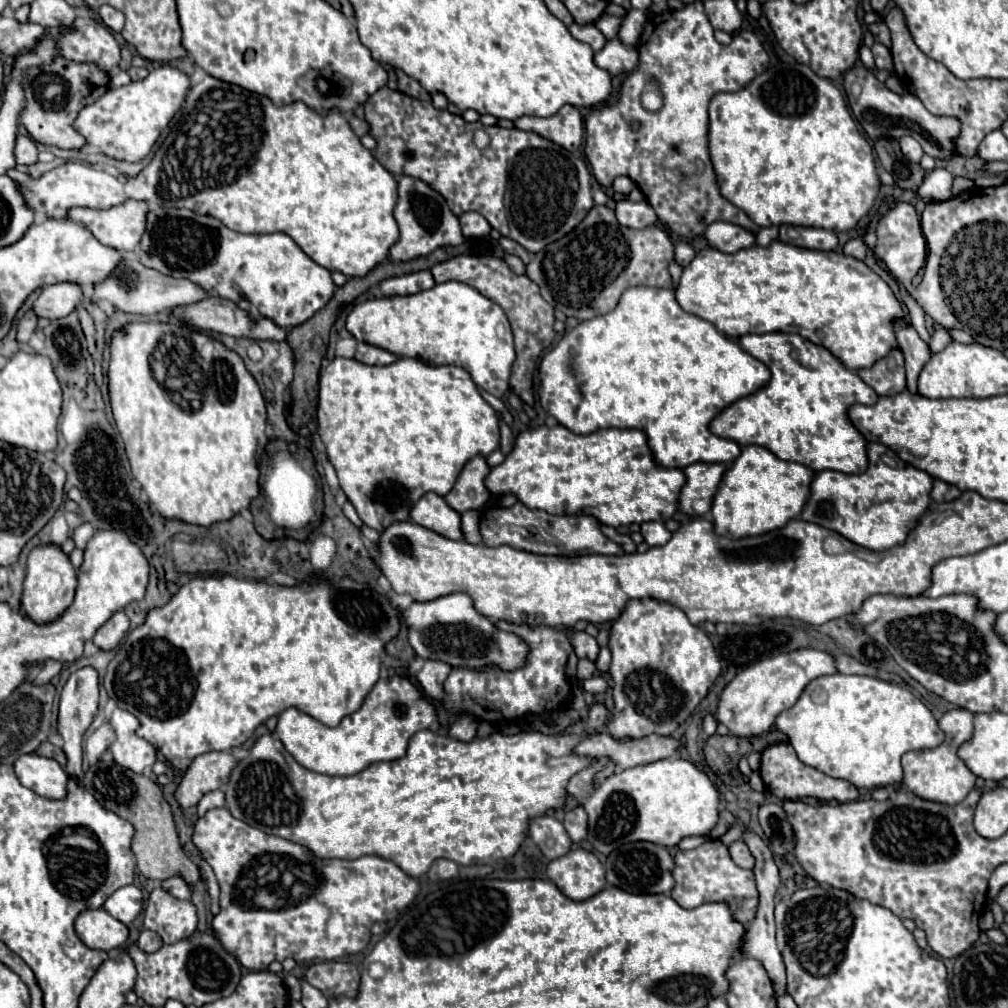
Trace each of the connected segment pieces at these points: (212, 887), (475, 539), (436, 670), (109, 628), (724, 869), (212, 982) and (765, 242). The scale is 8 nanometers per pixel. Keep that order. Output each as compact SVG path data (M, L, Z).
M198 857L196 858L196 862L199 865L202 873L204 874L204 877L207 881L207 887L208 887L208 893L211 896L212 904L211 904L211 912L213 915L217 915L220 911L220 905L219 905L219 895L220 895L220 887L217 882L217 879L215 877L215 874L212 870L212 868L208 865L208 863Z
M466 511L462 515L462 531L464 531L464 539L468 543L482 543L482 535L480 535L480 529L478 529L478 513L476 511Z
M432 659L426 661L422 671L416 675L426 695L430 695L432 699L442 699L442 683L448 677L450 669L452 667L444 661L432 661Z
M116 611L116 613L96 631L96 635L94 635L92 641L94 641L100 649L108 651L108 649L114 649L114 647L120 643L120 639L126 635L128 629L130 629L130 621L128 621L126 613L124 613L124 611Z
M708 839L704 845L692 851L678 851L674 855L674 879L676 885L672 889L672 897L684 907L694 909L702 903L712 901L724 901L734 909L734 915L738 921L748 923L754 919L756 905L758 905L758 891L754 883L754 873L748 869L742 869L730 859L728 845L724 845L720 839Z
M196 931L192 937L182 939L174 945L162 945L156 953L144 953L136 945L130 945L126 953L130 955L138 971L134 985L136 995L154 1007L162 1007L168 999L178 999L184 1005L202 1007L206 1003L232 995L242 977L240 963L228 951L224 951L214 935L202 931Z
M771 226L767 228L761 228L759 233L756 234L756 244L767 247L769 244L778 238L779 228L777 226Z

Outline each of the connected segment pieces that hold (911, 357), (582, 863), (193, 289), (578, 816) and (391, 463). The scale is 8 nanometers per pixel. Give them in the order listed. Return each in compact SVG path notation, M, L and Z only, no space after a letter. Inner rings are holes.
M894 319L894 335L896 335L900 351L904 353L908 389L912 393L916 393L916 379L918 379L918 373L924 367L924 363L930 359L930 349L920 339L920 335L912 327L912 323L908 323L908 321Z
M582 847L550 861L546 869L550 881L572 901L584 901L604 889L604 867L598 857Z
M126 253L126 255L122 255L118 267L114 267L114 271L102 283L94 285L90 301L92 303L110 301L114 309L124 311L124 313L154 315L154 313L160 313L160 311L170 311L176 305L196 303L204 297L206 297L206 293L198 285L194 285L186 279L174 279L174 277L162 275L154 269L148 269L138 261L136 253Z
M582 805L570 809L564 817L564 827L566 827L566 833L568 837L574 841L574 843L580 843L584 837L586 837L586 821L588 821L588 815L586 811L582 809Z
M336 357L320 373L318 433L326 447L340 487L354 505L358 517L378 533L386 527L408 521L408 513L418 499L434 491L446 495L464 463L476 455L492 453L500 443L498 419L494 409L480 397L470 375L460 367L428 365L420 359L396 359L390 365L366 365L356 359Z

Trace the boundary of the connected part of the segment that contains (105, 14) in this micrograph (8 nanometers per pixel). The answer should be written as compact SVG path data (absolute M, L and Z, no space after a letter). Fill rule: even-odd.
M102 5L100 9L98 9L98 15L100 15L100 19L102 19L102 23L108 27L108 29L112 29L112 31L122 31L122 27L124 27L124 15L118 11L118 9L114 9L114 7L110 7L110 5Z

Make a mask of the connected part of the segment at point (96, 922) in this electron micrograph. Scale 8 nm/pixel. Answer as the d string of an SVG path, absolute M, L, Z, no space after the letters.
M86 909L76 917L76 933L90 949L114 953L128 941L128 927L114 919L106 909Z

